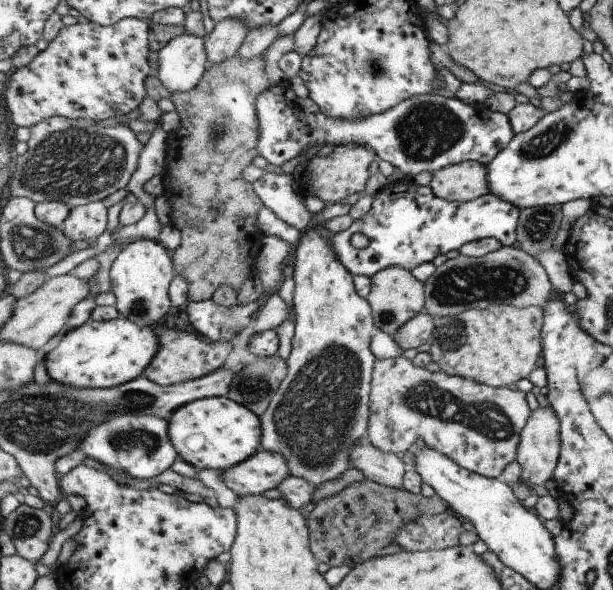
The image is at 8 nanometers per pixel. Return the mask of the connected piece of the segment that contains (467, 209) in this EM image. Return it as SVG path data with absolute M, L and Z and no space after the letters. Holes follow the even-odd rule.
M405 178L398 183L387 183L374 198L371 211L366 213L363 219L357 219L345 231L336 233L331 239L326 239L326 243L337 251L341 263L355 277L362 275L372 278L381 270L393 266L404 267L413 271L423 263L431 263L437 255L445 255L449 251L459 252L466 243L493 238L498 239L503 246L512 246L518 237L521 210L519 207L515 207L513 203L502 200L501 197L497 197L493 193L469 202L452 202L437 197L431 186L417 185L411 178ZM357 233L368 238L368 246L357 249L351 243L353 235L357 235Z

